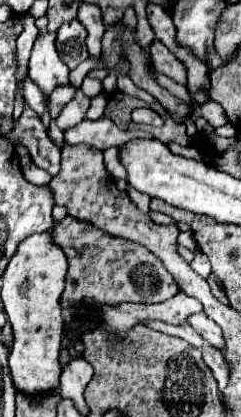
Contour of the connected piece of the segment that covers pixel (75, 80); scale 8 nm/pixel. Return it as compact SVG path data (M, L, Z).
M91 59L83 61L75 71L71 71L71 73L69 73L69 85L73 85L73 87L81 87L83 77L85 77L85 75L87 75L87 71L89 71L89 69L93 69L93 67L103 69L103 67L105 67L105 61L103 61L103 59L99 59L99 61L91 61Z

